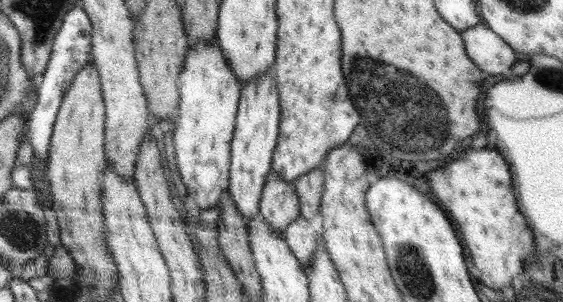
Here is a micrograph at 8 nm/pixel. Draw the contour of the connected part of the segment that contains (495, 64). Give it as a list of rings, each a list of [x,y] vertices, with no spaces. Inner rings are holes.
[[[484,25],[460,32],[468,58],[488,74],[502,74],[516,62],[515,50]]]

